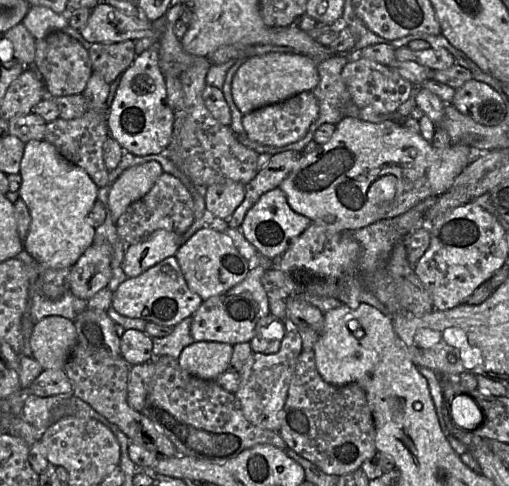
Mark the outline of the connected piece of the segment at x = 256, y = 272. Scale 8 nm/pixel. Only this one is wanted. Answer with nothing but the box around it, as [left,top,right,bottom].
[190,265,271,345]

